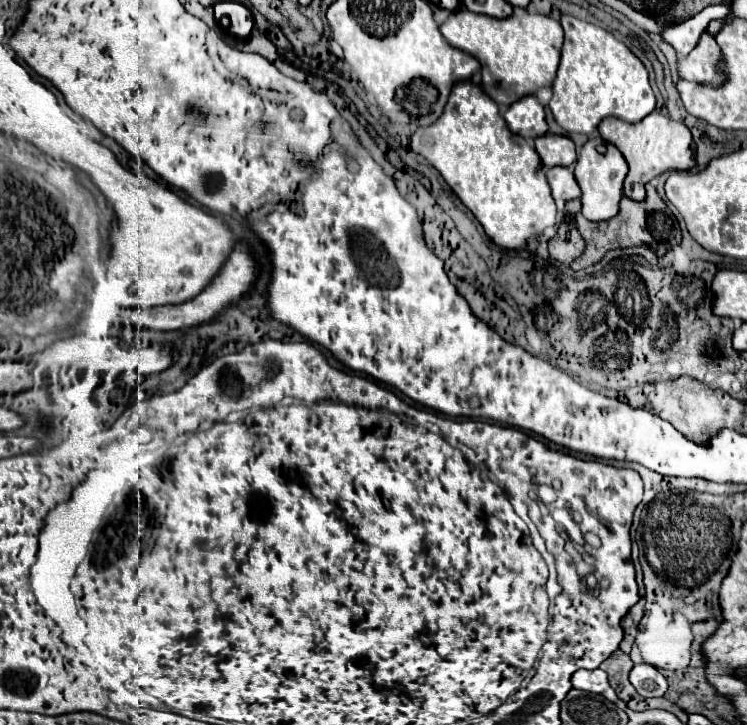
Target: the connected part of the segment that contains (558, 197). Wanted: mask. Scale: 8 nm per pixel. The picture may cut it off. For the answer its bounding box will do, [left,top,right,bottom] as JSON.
[547,167,581,205]

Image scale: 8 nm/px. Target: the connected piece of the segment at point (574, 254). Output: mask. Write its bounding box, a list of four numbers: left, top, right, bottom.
[549,223,583,265]

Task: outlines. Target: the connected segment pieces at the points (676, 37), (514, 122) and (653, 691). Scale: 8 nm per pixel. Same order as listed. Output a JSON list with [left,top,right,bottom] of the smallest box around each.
[[661,5,729,57],[505,95,549,139],[629,663,669,699]]

